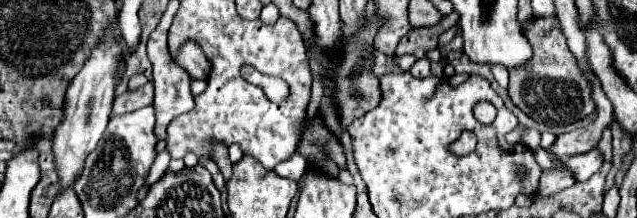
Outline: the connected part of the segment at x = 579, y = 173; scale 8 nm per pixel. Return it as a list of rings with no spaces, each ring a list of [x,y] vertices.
[[[592,149],[584,155],[576,155],[576,157],[566,157],[562,159],[564,165],[572,171],[572,175],[576,177],[576,181],[586,181],[590,179],[604,163],[602,159],[602,153],[598,149]]]

